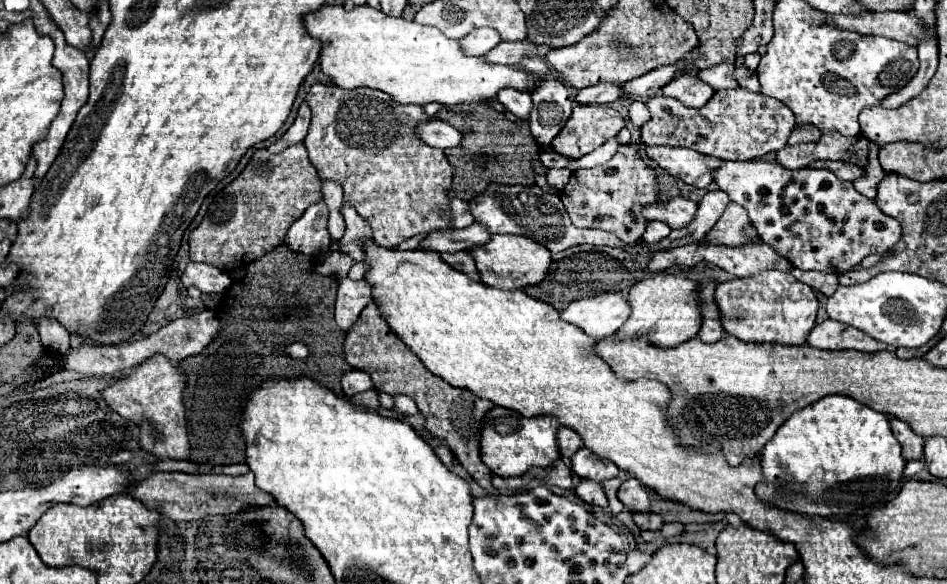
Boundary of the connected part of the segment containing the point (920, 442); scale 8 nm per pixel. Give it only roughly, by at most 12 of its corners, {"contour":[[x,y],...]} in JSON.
{"contour":[[890,418],[906,460],[922,458],[924,438],[906,422]]}

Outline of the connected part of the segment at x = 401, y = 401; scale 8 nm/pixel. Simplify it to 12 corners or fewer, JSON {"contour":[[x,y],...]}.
{"contour":[[404,394],[394,396],[398,414],[416,414],[414,400]]}

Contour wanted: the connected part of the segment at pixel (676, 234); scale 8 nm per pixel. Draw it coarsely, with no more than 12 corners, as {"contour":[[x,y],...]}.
{"contour":[[706,192],[692,224],[672,230],[652,248],[698,242],[716,224],[730,198]]}

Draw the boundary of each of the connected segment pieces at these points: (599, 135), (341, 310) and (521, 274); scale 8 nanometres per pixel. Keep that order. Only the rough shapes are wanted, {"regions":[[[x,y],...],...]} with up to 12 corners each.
{"regions":[[[574,104],[552,140],[562,156],[580,158],[624,126],[610,106]],[[340,280],[336,324],[348,330],[372,300],[366,280]],[[516,234],[468,250],[482,280],[516,290],[544,280],[550,252]]]}

